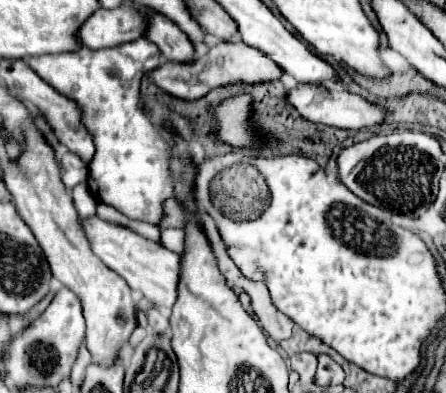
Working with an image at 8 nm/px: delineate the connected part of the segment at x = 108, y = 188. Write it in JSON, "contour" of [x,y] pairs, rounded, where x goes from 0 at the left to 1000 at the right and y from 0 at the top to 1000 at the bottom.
{"contour":[[[305,99],[291,109],[274,109],[251,125],[179,125],[166,135],[139,140],[94,140],[94,145],[63,145],[58,160],[126,232],[143,237],[148,247],[166,252],[188,288],[188,318],[211,338],[215,394],[202,415],[202,491],[274,537],[283,552],[300,562],[327,562],[341,573],[359,573],[368,552],[368,511],[390,496],[390,425],[381,410],[381,379],[368,359],[363,338],[332,308],[332,293],[314,272],[309,257],[309,206],[323,186],[345,181],[359,165],[359,130],[332,99]]]}

